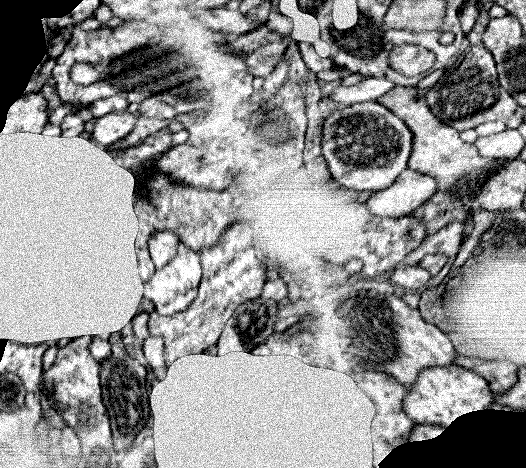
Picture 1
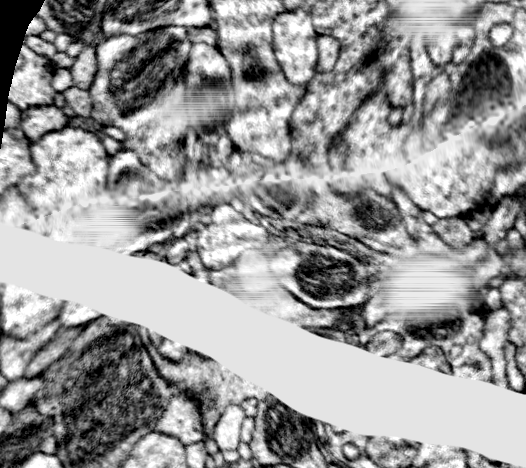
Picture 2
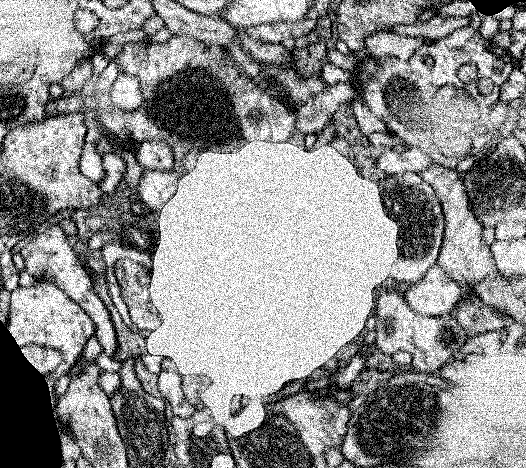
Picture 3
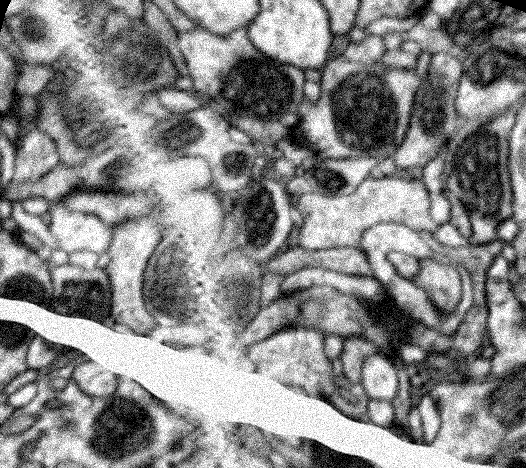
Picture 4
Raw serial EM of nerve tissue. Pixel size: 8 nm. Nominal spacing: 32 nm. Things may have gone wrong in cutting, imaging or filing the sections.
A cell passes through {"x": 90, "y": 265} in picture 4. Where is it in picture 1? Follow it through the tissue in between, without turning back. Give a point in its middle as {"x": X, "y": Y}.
{"x": 483, "y": 129}

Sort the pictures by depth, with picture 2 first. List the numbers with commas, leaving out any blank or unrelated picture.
2, 1, 3, 4

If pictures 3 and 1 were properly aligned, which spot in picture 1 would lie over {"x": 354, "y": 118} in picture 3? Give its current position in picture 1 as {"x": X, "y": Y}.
{"x": 300, "y": 61}

